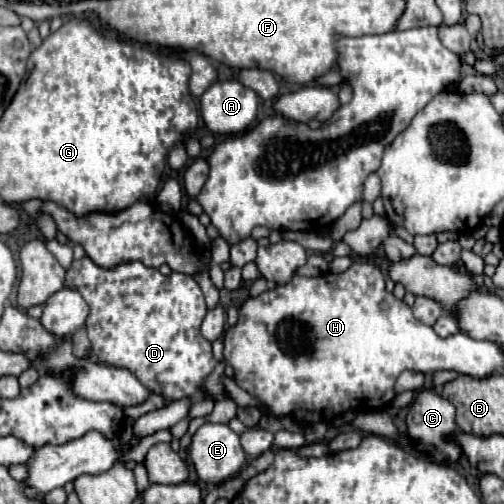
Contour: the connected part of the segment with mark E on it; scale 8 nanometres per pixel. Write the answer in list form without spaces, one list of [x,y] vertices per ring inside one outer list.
[[[203,423],[189,445],[189,457],[201,481],[223,483],[237,475],[247,457],[239,435],[221,423]]]

